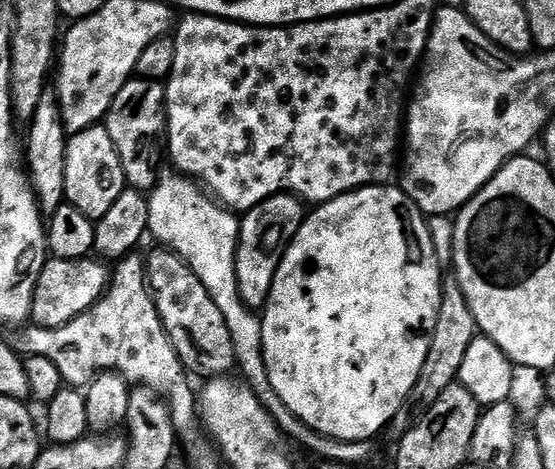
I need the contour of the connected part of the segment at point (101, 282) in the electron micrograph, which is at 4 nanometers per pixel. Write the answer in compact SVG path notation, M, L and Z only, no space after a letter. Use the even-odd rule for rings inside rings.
M94 256L76 260L51 257L40 272L40 280L36 284L36 296L30 313L33 325L44 328L63 326L88 308L92 308L92 304L102 299L103 292L110 285L111 271L108 266L106 270L106 266L105 261Z

